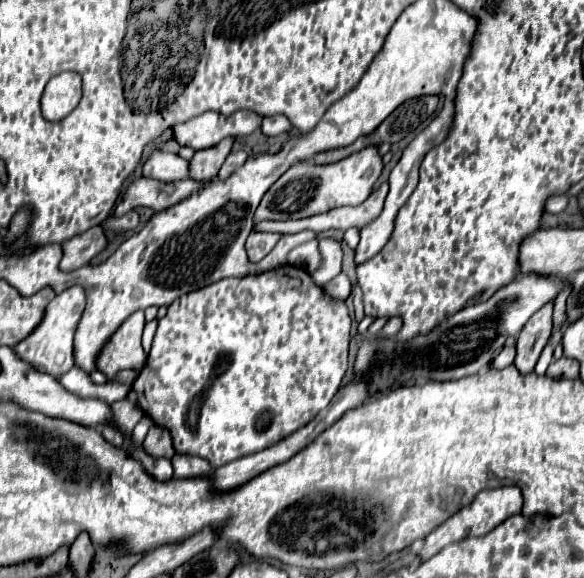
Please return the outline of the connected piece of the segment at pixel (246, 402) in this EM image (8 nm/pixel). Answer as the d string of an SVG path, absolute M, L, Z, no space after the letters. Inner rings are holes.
M285 264L285 266L269 270L269 272L261 272L261 274L245 276L245 278L227 278L227 280L219 280L215 284L209 284L205 288L181 294L169 306L167 314L159 320L159 328L153 338L151 352L147 356L143 370L135 378L131 390L137 396L137 402L143 408L143 412L147 416L151 416L155 424L165 426L171 432L173 446L177 452L207 458L211 468L215 470L235 458L259 452L259 450L275 444L275 442L287 438L289 434L293 434L297 428L311 422L331 402L331 398L335 396L335 392L341 386L343 374L347 372L349 340L351 340L351 318L349 318L345 302L339 302L339 300L333 302L329 296L325 296L323 290L311 280L307 270Z

